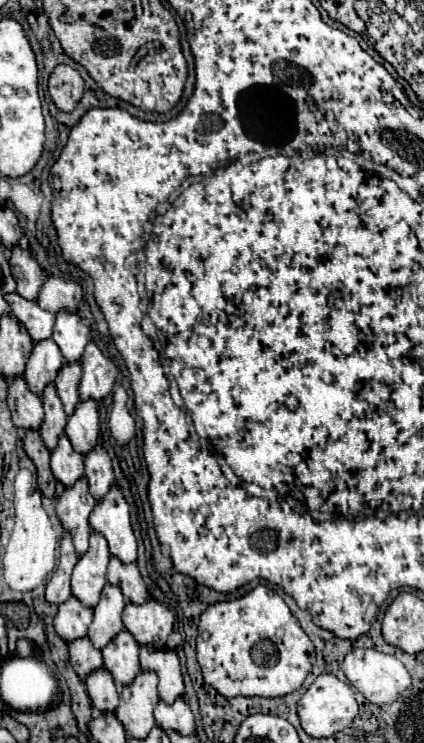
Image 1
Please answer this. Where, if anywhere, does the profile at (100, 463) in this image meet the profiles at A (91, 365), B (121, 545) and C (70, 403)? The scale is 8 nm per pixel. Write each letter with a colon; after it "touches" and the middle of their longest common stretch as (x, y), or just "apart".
A: apart
B: touches (106, 493)
C: apart

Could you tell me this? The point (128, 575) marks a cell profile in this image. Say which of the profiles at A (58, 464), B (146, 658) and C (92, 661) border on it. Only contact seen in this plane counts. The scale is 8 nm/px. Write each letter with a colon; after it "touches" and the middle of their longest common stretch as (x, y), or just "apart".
A: apart
B: apart
C: apart

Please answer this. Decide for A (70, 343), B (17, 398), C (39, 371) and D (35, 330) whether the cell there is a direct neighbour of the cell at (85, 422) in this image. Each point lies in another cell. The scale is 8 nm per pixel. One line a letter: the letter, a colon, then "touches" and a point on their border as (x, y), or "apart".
A: apart
B: apart
C: apart
D: apart

